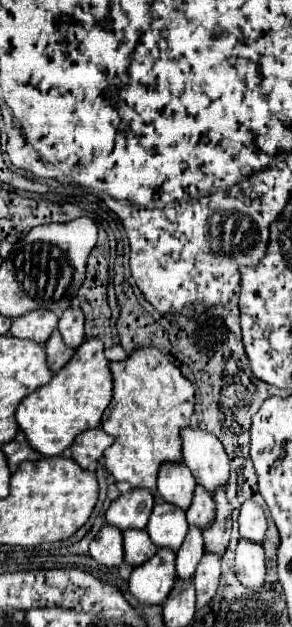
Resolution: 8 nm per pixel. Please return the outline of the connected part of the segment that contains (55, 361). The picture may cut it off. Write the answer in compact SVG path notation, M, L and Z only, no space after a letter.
M54 329L50 339L46 341L46 355L48 355L48 367L56 373L56 371L60 371L72 359L74 349L68 347L62 341L62 335L58 333L58 329Z

